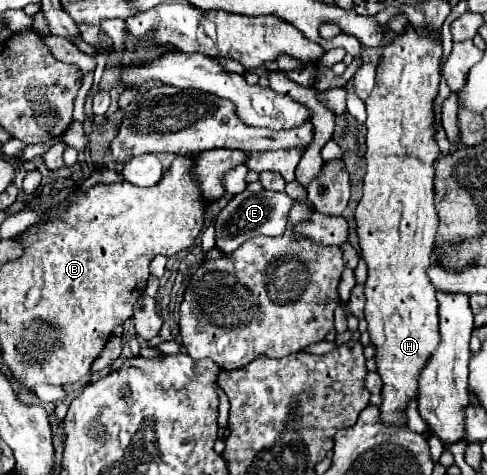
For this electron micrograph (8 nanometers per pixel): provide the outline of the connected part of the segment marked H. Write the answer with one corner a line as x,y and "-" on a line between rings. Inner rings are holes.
407,25
401,35
385,45
383,57
377,67
377,79
371,95
365,101
367,107
367,173
363,197
355,211
357,235
361,255
367,261
367,281
365,281
365,319
369,323
371,343
377,349
377,373
383,379
383,403
381,419
389,425
405,425
405,405
409,399
417,399
417,377
425,361
439,345
439,319
437,319
437,299
435,287
429,283
427,269
431,265
431,253
435,247
435,235
439,227
439,217
435,209
435,161
439,157
439,147
435,141
433,127
433,101
439,91
441,81
441,41
433,33
419,33
413,25

